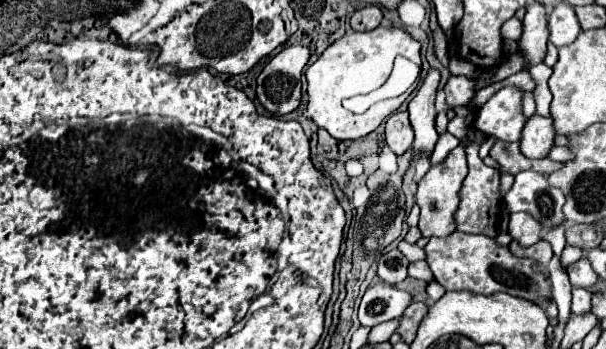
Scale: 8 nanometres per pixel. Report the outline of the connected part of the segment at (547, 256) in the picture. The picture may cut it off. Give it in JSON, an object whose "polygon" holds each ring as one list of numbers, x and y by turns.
{"polygon":[[513,240,513,242,509,244,509,250,511,250,511,254,517,256,517,258,531,258,531,260,541,262,541,264,547,264,547,262,553,258,553,250,551,250,549,242,543,242,543,240,539,240,537,244,533,244,533,246,529,246,529,248,521,248,521,246,517,246,517,242]]}

